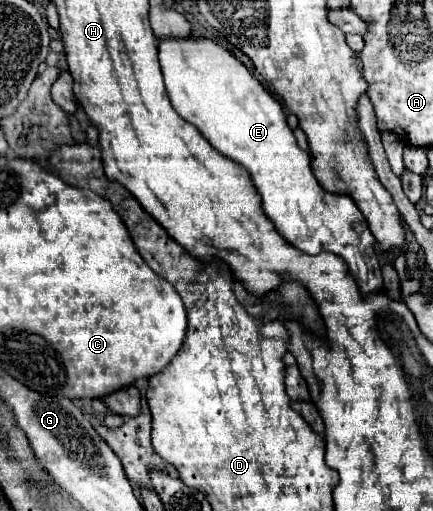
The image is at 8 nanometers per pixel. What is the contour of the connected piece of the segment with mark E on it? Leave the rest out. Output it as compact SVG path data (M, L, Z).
M164 38L164 40L160 40L160 44L158 44L158 59L166 92L168 92L172 108L174 108L174 110L176 110L186 122L194 124L194 126L200 130L200 134L206 136L206 140L208 140L208 142L210 142L210 144L212 144L222 156L230 158L232 162L236 162L236 164L240 164L240 166L244 166L244 168L248 170L248 174L250 174L250 178L252 178L252 184L256 186L256 190L258 190L258 194L260 194L260 198L262 198L262 210L264 210L264 214L270 218L270 222L276 226L278 234L280 234L282 238L286 238L288 244L292 244L294 248L298 248L298 250L304 252L304 254L334 252L336 256L346 258L346 264L348 264L348 268L350 268L350 274L356 278L360 292L362 292L362 294L368 294L368 292L380 292L384 280L382 280L380 262L378 262L378 256L376 256L376 250L374 250L374 242L376 242L376 238L372 236L372 232L370 232L370 228L368 228L368 222L364 220L362 212L358 210L358 206L354 204L354 200L352 200L350 196L346 196L346 194L332 194L332 192L326 192L326 190L320 186L320 182L316 180L316 176L314 176L314 172L312 172L312 166L310 166L310 154L304 152L304 150L296 144L296 138L294 138L290 126L286 124L286 114L284 114L280 102L278 102L278 100L276 100L276 98L274 98L274 96L272 96L272 94L270 94L270 92L268 92L268 90L266 90L266 88L264 88L264 86L262 86L262 84L260 84L260 82L258 82L258 80L246 70L246 66L244 66L240 60L236 60L228 50L220 48L218 44L214 44L214 42L208 40L208 38L186 38L186 40Z

